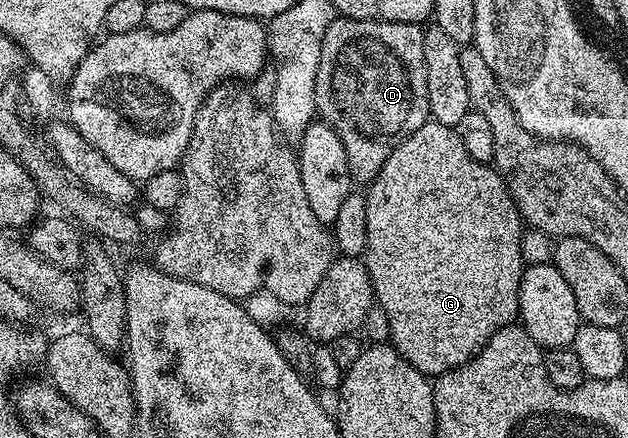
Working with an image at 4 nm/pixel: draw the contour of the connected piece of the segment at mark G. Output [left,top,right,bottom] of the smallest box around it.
[365,122,525,378]

